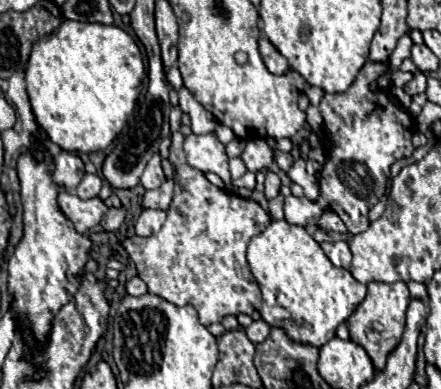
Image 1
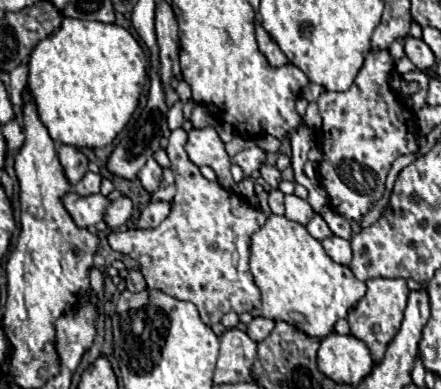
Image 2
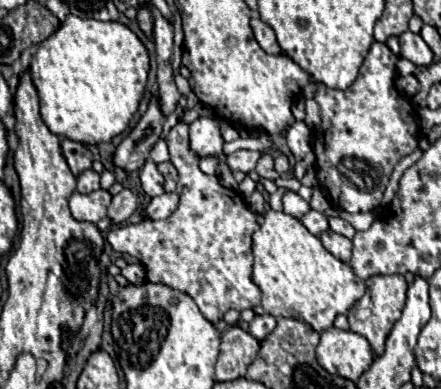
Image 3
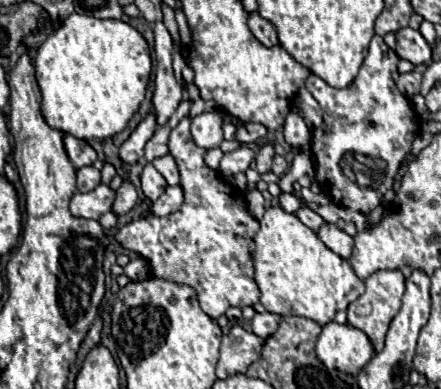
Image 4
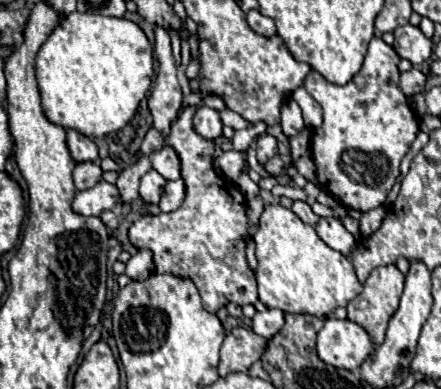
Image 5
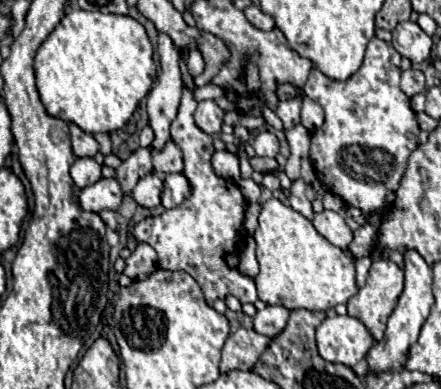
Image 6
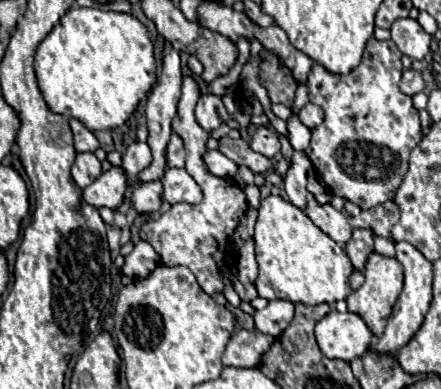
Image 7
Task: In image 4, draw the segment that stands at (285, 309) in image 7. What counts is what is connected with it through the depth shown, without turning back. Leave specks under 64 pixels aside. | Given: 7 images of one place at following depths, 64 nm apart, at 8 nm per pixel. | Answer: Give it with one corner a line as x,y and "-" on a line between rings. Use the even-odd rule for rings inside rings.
262,312
262,314
256,314
252,318
252,332
260,338
268,338
276,332
280,324
280,316
274,314
274,312

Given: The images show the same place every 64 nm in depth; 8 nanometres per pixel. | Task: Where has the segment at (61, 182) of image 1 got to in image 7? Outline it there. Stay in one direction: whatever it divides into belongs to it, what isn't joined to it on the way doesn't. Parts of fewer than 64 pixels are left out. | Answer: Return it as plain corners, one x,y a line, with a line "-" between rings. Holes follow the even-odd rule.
70,118
70,128
74,132
74,146
78,152
96,152
96,148
100,148
96,136
76,118

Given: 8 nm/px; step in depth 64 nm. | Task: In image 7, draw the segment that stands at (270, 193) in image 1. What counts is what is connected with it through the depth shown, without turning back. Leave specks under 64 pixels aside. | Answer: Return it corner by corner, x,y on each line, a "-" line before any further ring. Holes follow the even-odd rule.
258,126
250,140
250,146
252,146
252,150
264,154
266,158
274,158
280,152
278,134
270,126

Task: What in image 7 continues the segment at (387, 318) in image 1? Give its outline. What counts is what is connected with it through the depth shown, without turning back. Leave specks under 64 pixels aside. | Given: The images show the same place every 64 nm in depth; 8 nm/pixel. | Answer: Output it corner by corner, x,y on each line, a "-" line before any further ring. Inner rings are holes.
372,252
368,256
368,262
366,262
364,284
346,298
348,310
362,316
366,326
372,330
372,334
382,336
382,332
386,328
386,320
394,308
394,302
398,300
398,296
402,292
402,280
404,280
402,264
396,258
388,258
388,256
382,256
378,252

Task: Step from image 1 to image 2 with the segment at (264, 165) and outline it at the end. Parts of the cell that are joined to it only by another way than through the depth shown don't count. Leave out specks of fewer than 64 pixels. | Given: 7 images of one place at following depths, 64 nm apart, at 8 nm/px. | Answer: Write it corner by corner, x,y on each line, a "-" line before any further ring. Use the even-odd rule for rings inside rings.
246,148
246,150
240,150
236,156
230,158
232,164
242,168
244,177
250,177
252,172
256,172
264,160
266,160
266,152
260,148

